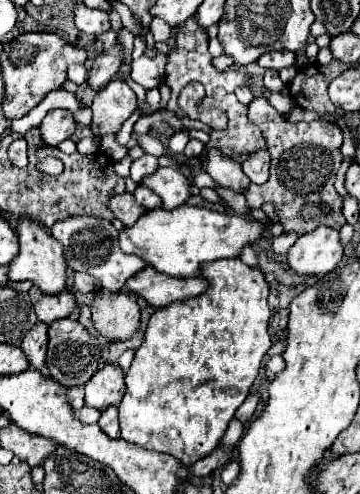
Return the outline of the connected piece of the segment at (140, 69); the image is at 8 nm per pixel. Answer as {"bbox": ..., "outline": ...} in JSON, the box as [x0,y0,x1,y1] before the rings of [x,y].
{"bbox":[130,54,166,90],"outline":[[[158,54],[158,56],[142,56],[138,60],[132,62],[132,74],[130,78],[134,82],[138,82],[140,86],[144,86],[146,90],[152,90],[156,86],[160,86],[162,78],[164,78],[164,66],[166,66],[166,56]]]}

